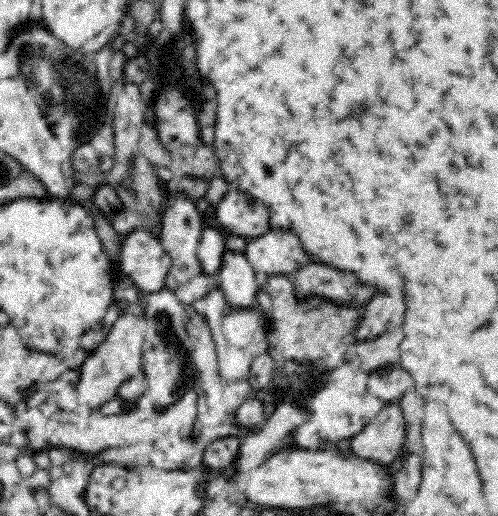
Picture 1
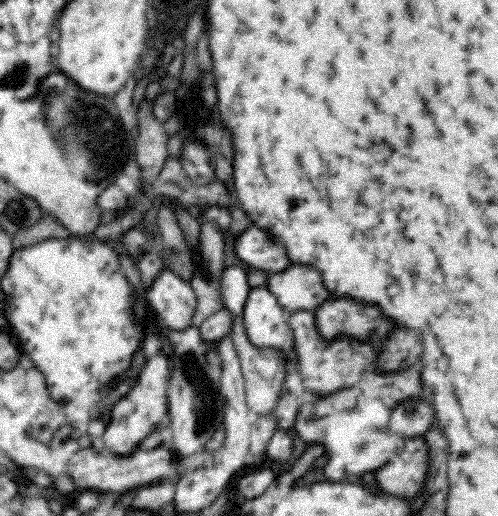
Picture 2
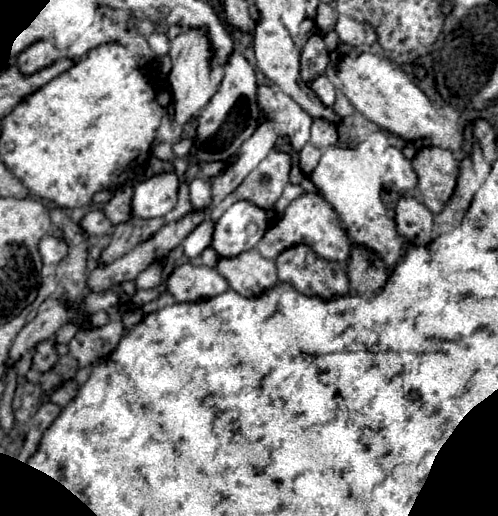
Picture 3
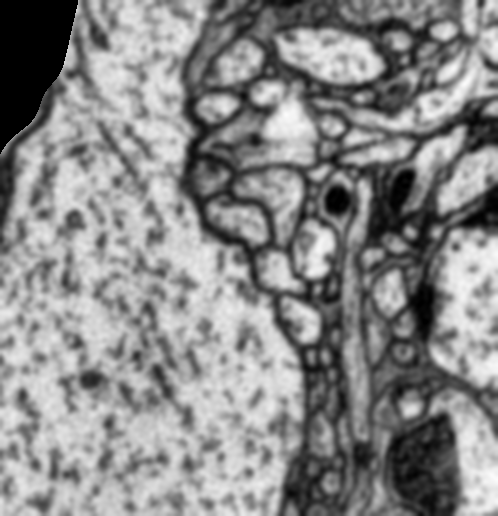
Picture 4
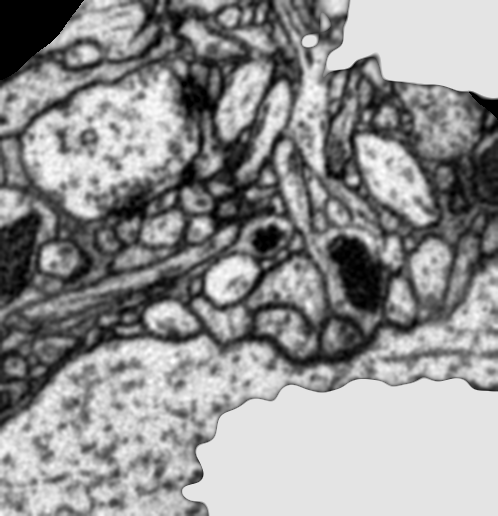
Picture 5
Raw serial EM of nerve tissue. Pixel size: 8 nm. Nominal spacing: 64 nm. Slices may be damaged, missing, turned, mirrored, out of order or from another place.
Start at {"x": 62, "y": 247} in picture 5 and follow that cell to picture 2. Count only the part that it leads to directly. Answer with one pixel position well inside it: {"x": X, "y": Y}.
{"x": 113, "y": 200}

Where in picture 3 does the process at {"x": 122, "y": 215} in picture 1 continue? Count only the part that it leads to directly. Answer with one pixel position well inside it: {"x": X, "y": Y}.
{"x": 118, "y": 209}

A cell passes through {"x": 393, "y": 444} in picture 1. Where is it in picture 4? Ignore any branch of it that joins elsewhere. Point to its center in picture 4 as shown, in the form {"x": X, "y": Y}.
{"x": 243, "y": 61}

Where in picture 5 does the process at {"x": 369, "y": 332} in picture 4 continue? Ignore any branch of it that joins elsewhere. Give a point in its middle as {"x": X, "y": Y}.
{"x": 130, "y": 256}

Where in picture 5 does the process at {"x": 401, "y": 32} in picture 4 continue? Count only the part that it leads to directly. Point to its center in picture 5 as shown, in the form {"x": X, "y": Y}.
{"x": 386, "y": 116}

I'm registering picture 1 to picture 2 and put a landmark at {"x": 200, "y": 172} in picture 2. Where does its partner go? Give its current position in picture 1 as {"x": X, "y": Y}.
{"x": 179, "y": 136}

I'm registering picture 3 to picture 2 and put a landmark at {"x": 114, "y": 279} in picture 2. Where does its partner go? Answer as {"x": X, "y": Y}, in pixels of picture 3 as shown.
{"x": 91, "y": 182}

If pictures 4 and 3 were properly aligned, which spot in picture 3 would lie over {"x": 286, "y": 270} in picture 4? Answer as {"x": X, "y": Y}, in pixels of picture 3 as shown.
{"x": 241, "y": 262}

